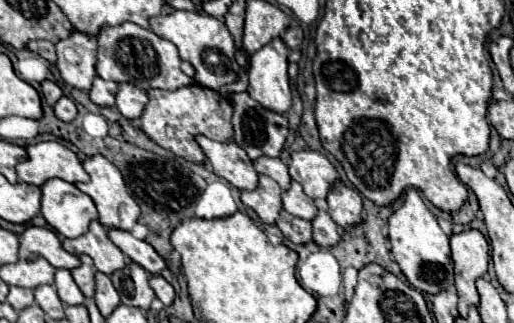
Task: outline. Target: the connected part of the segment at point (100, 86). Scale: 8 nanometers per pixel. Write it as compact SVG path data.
M95 77L93 87L89 91L89 97L93 103L97 103L101 107L113 107L117 89L119 89L119 85L115 81L105 81L101 77Z

